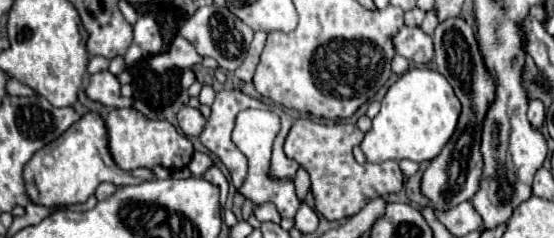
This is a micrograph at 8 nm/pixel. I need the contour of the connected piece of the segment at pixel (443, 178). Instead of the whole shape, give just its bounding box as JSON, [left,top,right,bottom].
[421,18,493,212]

